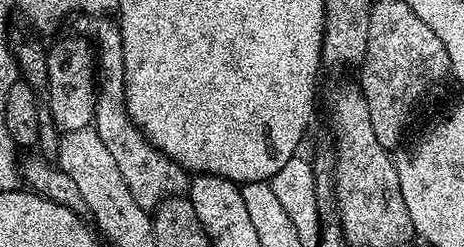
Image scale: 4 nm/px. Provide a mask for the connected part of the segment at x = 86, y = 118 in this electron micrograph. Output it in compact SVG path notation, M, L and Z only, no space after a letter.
M88 37L65 38L47 50L47 118L64 133L87 129L95 122L97 112L97 59Z

